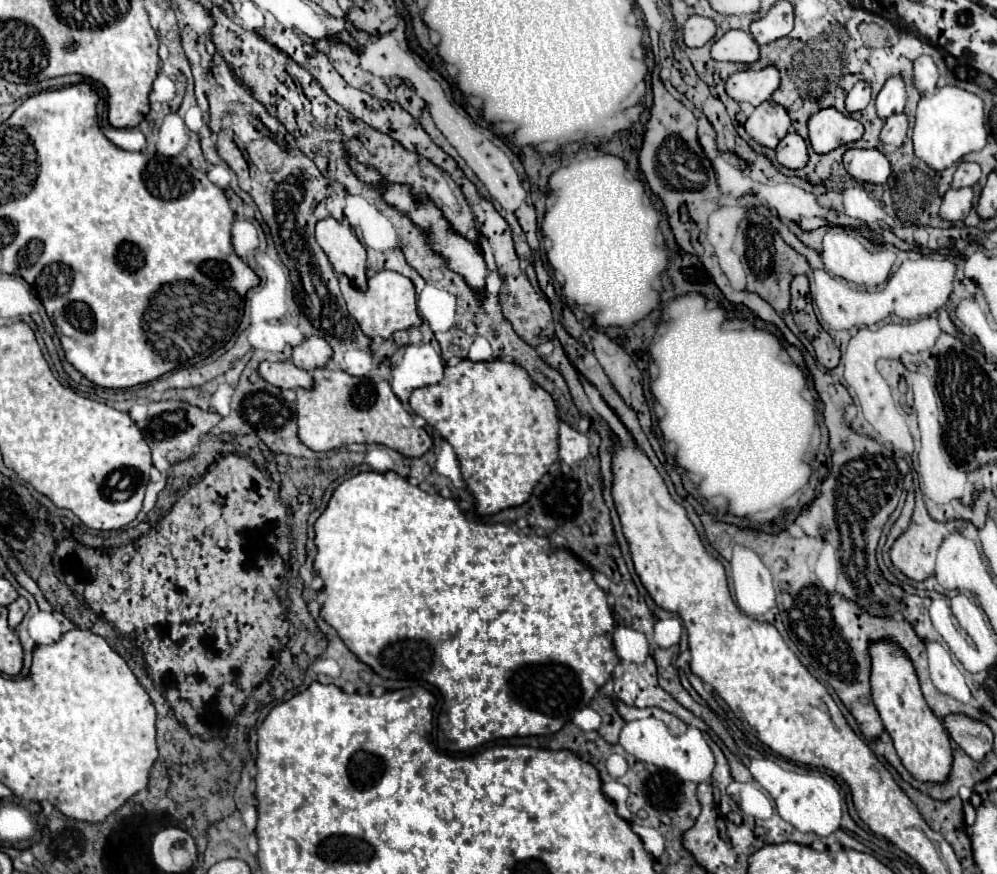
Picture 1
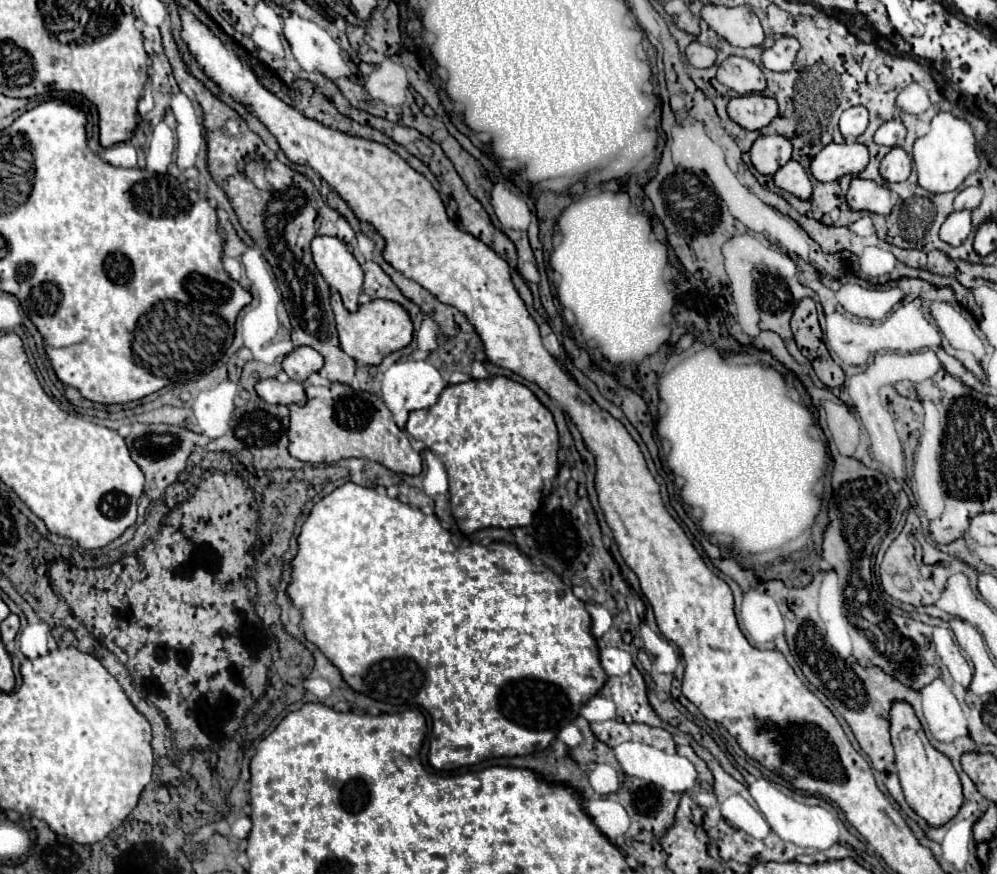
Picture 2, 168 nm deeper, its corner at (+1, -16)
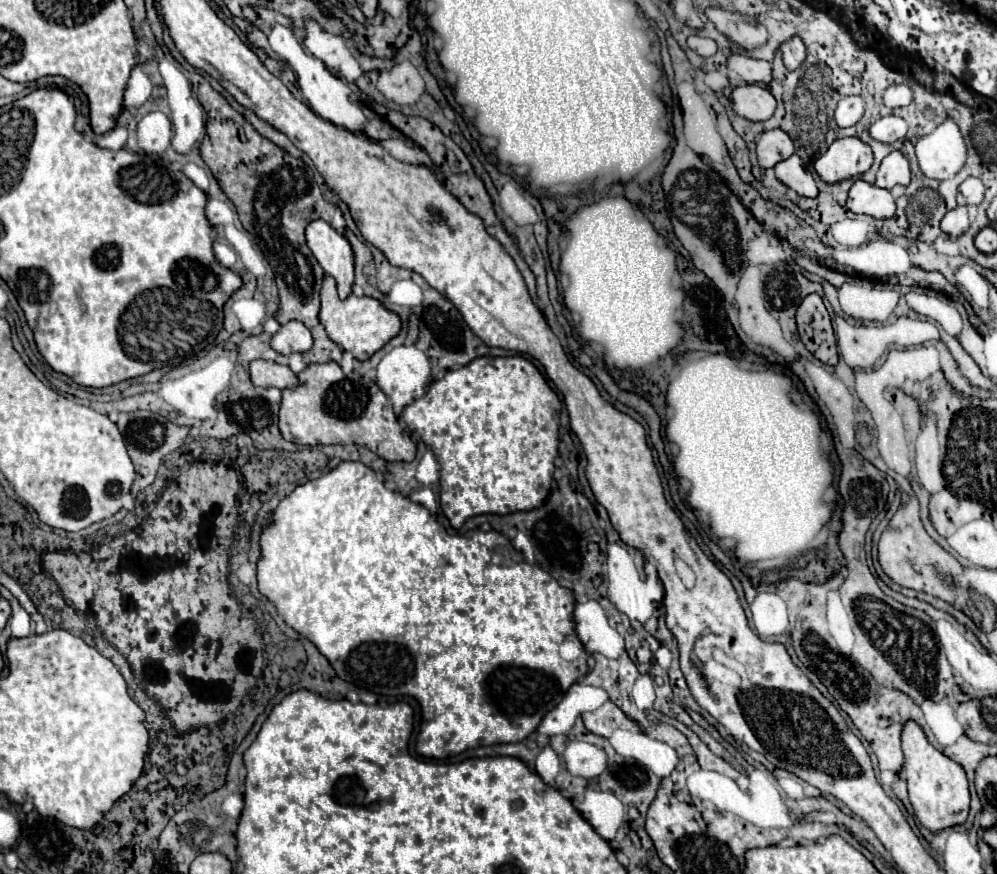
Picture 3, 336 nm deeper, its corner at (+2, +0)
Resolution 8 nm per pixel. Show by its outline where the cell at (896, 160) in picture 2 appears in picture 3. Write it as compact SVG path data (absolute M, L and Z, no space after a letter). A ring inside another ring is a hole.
M894 150L892 154L888 154L882 160L878 176L876 176L876 186L892 190L898 184L900 186L910 184L910 166L908 166L908 160L904 158L904 154Z

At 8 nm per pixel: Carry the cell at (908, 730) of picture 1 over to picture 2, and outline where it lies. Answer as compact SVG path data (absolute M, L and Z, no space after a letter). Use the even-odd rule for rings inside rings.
M895 700L889 716L891 716L889 718L891 744L895 748L895 766L899 772L899 782L901 782L905 800L931 826L941 826L947 820L951 820L963 804L959 776L957 776L951 760L931 746L931 742L925 736L923 726L921 726L919 718L915 716L915 710L909 702Z

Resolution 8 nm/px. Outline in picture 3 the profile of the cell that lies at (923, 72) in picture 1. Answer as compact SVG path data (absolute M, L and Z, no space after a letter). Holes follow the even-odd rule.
M894 84L890 86L884 96L882 96L884 104L892 110L896 108L902 108L902 106L908 106L912 102L912 90L906 86L906 84Z

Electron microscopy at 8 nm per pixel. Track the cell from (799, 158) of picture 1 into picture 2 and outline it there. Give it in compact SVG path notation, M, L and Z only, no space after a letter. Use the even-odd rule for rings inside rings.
M789 160L785 166L781 166L775 176L775 186L779 186L785 192L795 194L801 200L807 200L811 196L811 182L807 172L801 168L801 164L797 164L795 160Z

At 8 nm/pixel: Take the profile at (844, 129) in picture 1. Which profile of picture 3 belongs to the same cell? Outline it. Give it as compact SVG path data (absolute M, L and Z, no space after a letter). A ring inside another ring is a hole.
M858 138L836 140L826 154L822 154L814 168L826 184L860 178L872 166L872 150Z

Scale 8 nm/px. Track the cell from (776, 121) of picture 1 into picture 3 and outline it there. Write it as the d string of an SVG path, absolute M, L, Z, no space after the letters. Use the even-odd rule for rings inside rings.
M768 130L760 134L756 142L756 154L758 154L758 164L760 168L774 168L780 160L786 160L796 152L794 142L790 136L782 130Z

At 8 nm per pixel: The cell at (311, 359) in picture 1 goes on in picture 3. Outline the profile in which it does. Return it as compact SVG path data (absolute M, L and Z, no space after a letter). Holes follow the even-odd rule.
M290 320L270 338L270 346L284 356L292 352L308 352L312 348L312 334L298 320Z

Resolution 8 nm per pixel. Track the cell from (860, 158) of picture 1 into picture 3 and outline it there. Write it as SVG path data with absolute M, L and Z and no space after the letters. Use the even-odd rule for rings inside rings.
M856 180L848 194L848 210L854 214L868 214L884 220L894 216L896 204L888 190L882 190L864 180Z

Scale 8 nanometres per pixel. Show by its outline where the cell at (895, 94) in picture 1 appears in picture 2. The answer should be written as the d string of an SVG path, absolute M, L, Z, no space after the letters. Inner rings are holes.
M893 118L885 124L881 124L879 130L875 132L875 142L883 144L883 146L897 146L897 144L901 144L903 138L905 138L905 126L903 126L901 118Z

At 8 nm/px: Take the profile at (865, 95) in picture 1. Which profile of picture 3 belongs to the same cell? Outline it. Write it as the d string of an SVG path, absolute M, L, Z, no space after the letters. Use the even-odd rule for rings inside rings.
M846 96L836 106L836 124L840 128L854 126L864 114L864 100L860 96Z

